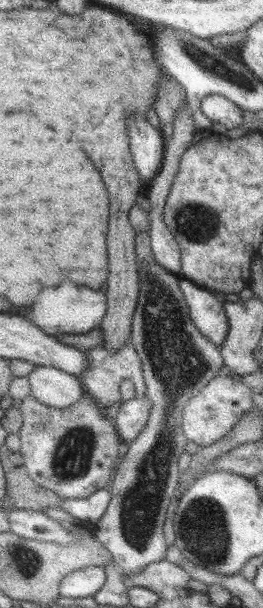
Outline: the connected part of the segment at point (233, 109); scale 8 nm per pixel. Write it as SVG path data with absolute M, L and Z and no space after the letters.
M209 93L205 98L201 98L199 109L204 114L207 124L217 123L224 131L242 126L242 110L219 94Z

